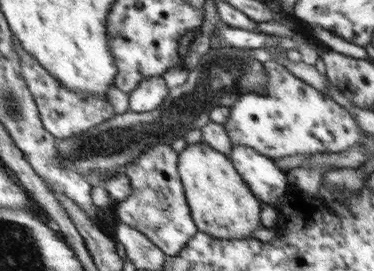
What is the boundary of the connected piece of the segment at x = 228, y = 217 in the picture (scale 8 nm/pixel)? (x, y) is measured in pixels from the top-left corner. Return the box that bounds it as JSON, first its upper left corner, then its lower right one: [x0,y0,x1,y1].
[179,143,263,239]

